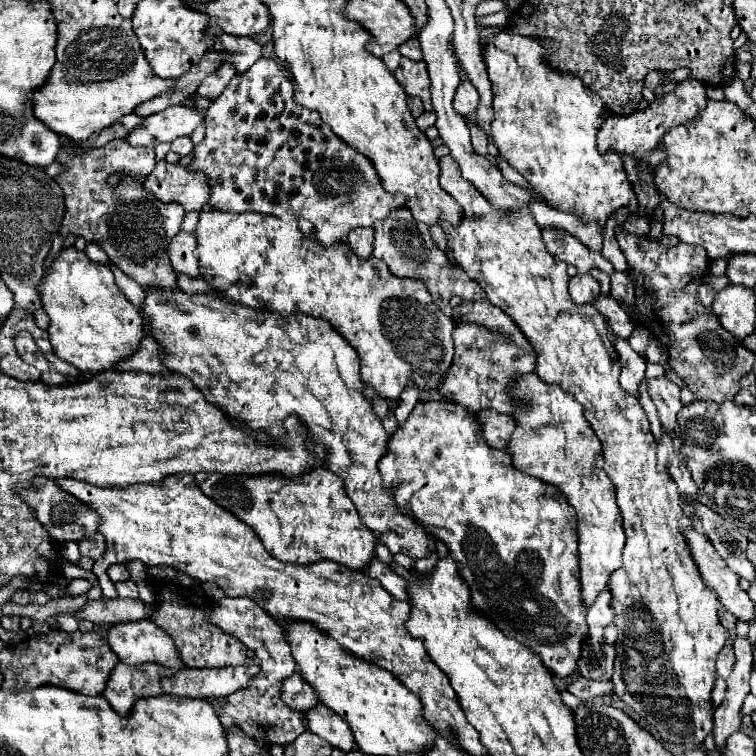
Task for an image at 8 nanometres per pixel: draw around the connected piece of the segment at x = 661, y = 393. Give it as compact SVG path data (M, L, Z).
M648 380L648 394L650 394L654 406L658 408L662 428L668 434L674 434L676 414L682 408L680 388L670 380Z

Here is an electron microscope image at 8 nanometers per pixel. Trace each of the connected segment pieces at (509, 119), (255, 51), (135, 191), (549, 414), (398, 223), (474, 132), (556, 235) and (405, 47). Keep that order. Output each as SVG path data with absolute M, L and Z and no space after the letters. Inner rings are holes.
M500 28L500 32L488 36L482 42L482 58L488 68L488 78L492 82L492 108L494 108L494 122L492 122L492 142L498 146L500 156L516 168L532 188L546 198L546 202L558 210L580 214L584 222L598 218L602 228L610 214L618 208L626 206L630 212L642 212L630 180L622 168L620 156L608 152L602 156L596 148L596 132L602 124L598 114L604 112L604 104L596 100L596 96L576 78L572 72L562 72L554 68L548 60L548 52L538 40L528 36L518 36Z
M222 34L216 38L214 50L230 52L230 55L226 57L226 62L233 64L239 74L246 72L262 56L260 44L254 42L252 38L236 38L228 34Z
M112 140L92 154L82 148L64 146L56 160L62 170L54 180L64 192L66 212L60 224L60 234L76 234L88 242L98 242L128 278L142 288L178 288L178 276L170 264L168 246L180 232L184 208L176 202L162 202L144 188L144 180L152 172L154 148L132 146L128 140ZM120 174L120 184L108 184L110 176Z
M534 372L514 378L506 386L506 392L516 406L516 412L512 414L516 428L506 452L516 470L558 486L568 504L576 510L582 598L584 604L590 606L596 594L606 588L608 576L622 566L624 548L624 528L616 504L616 488L602 468L602 444L586 422L580 404L568 392L556 388L556 384L546 384L534 376Z
M402 208L400 212L394 212L388 216L388 220L382 220L380 224L374 224L376 240L374 240L374 256L388 264L388 268L400 276L400 278L416 278L424 282L428 292L432 294L434 304L446 312L446 304L452 296L458 296L462 300L478 300L482 286L472 280L462 266L454 264L444 250L440 250L434 240L430 238L428 226L414 220L414 216L408 212L408 208Z
M468 124L470 128L470 136L472 136L472 146L474 150L480 154L480 156L486 156L488 154L488 138L484 134L480 134L480 128L476 128L476 124Z
M546 226L542 228L542 238L558 260L564 260L566 264L574 264L580 274L586 274L590 268L600 268L606 274L612 272L612 264L600 252L590 252L580 240L576 240L566 230Z
M410 38L408 42L404 42L398 50L400 50L402 56L406 56L410 60L420 60L420 44L418 44L416 38Z

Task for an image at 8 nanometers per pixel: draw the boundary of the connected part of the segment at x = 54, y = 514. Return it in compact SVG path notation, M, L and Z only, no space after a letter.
M54 482L44 484L40 492L28 492L28 504L36 508L36 516L40 516L40 522L48 528L48 532L52 532L52 538L56 538L56 542L68 542L68 540L80 542L80 540L92 538L98 532L100 516L92 512L88 504L82 504L80 500L76 500L76 496L68 494Z

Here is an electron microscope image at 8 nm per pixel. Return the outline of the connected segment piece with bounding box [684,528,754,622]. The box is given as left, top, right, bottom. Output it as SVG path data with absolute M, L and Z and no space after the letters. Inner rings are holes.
M686 528L684 536L688 536L690 552L700 566L700 574L704 584L718 596L720 604L734 614L738 620L752 622L754 618L754 602L738 584L738 574L734 574L726 562L718 556L714 546L706 540L706 536L698 534L694 528Z

